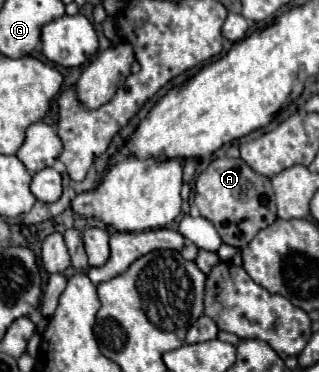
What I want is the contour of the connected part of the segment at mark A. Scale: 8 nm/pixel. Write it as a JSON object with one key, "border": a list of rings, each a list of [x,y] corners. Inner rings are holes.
{"border":[[[214,158],[210,166],[196,178],[194,204],[200,214],[214,224],[224,244],[244,248],[256,232],[268,228],[276,220],[276,202],[270,178],[256,174],[242,158]]]}

